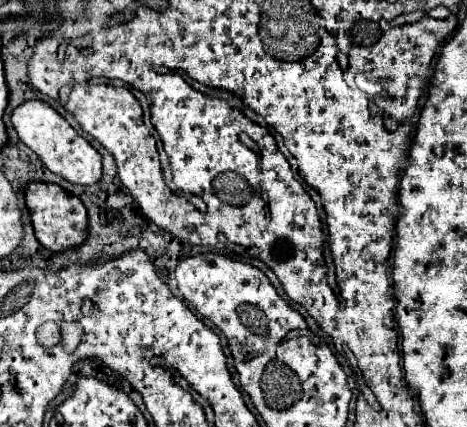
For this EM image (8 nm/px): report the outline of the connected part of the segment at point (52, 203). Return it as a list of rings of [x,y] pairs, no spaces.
[[[31,181],[25,189],[25,205],[35,229],[35,237],[39,243],[49,251],[65,251],[69,247],[75,247],[85,241],[87,237],[87,209],[83,203],[61,189],[55,183],[43,183],[43,181]]]

